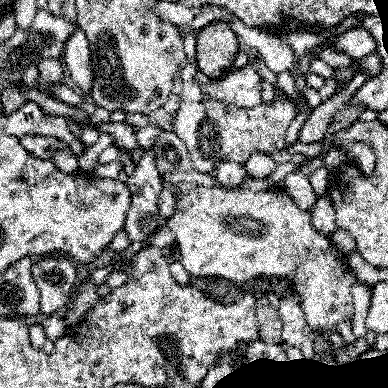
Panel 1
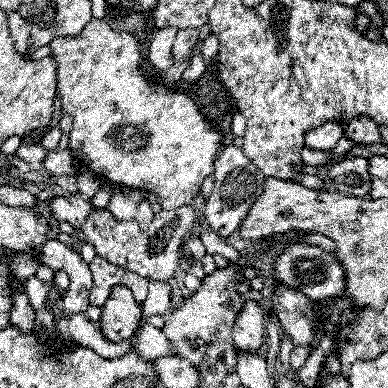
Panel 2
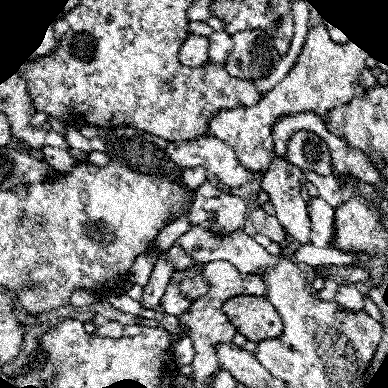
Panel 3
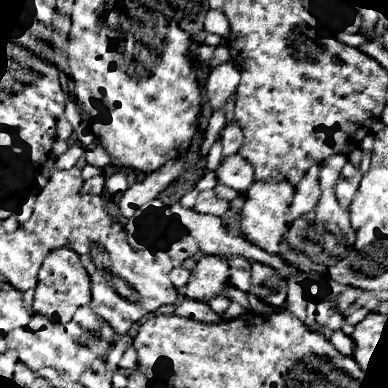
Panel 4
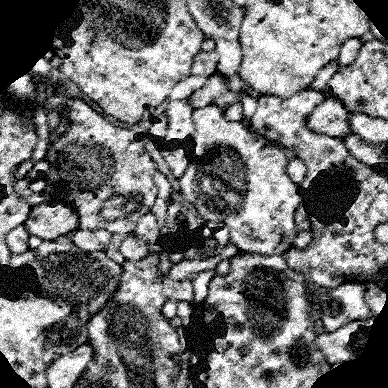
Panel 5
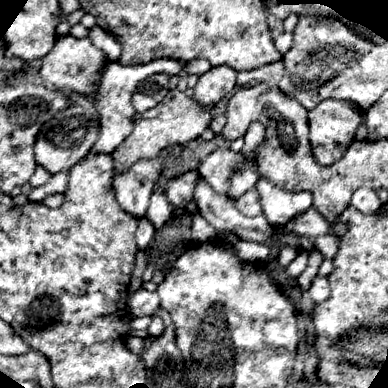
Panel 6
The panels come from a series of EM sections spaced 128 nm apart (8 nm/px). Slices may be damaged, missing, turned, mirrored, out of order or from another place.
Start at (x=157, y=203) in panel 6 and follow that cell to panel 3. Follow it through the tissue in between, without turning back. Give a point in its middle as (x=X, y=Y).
(x=195, y=178)

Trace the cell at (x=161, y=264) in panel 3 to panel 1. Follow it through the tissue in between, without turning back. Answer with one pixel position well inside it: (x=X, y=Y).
(x=313, y=130)

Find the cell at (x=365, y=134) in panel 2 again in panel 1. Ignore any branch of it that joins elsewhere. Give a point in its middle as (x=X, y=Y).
(x=37, y=332)

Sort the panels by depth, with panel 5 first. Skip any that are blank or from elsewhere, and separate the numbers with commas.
5, 1, 2, 3, 6, 4

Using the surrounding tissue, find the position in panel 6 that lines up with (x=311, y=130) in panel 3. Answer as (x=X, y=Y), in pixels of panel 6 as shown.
(x=138, y=80)

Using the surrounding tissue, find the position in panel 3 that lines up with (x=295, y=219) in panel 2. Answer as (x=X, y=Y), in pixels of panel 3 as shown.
(x=275, y=127)

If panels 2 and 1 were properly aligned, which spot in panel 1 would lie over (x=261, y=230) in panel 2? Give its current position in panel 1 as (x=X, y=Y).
(x=110, y=185)

